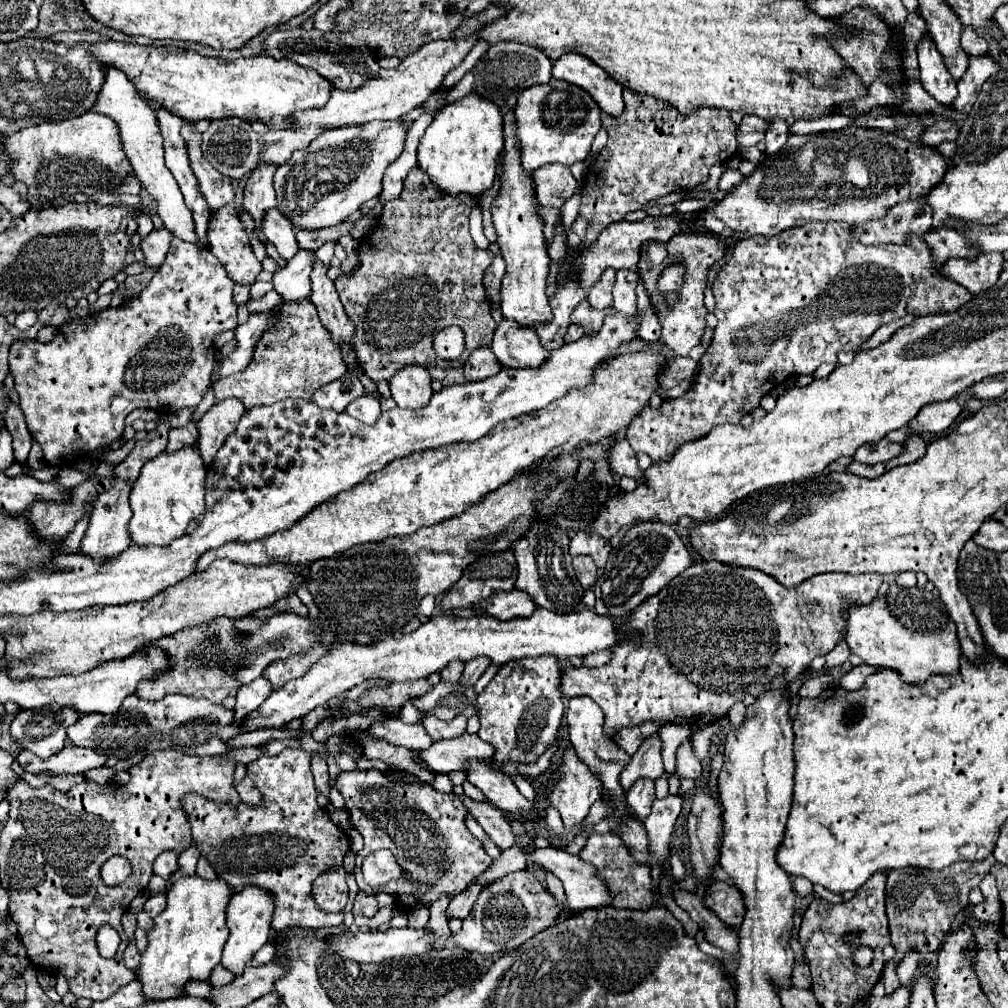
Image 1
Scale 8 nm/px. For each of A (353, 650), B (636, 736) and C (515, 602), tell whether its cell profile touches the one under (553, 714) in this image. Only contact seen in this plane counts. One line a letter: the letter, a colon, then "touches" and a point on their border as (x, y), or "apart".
A: touches (535, 657)
B: apart
C: apart

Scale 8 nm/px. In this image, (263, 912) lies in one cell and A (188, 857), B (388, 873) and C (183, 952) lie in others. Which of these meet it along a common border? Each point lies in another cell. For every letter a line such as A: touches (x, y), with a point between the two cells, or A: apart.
A: apart
B: apart
C: touches (227, 927)

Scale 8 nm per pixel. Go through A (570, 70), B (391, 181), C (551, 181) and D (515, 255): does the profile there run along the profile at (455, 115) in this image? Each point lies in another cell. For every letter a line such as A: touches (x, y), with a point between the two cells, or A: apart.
A: apart
B: touches (420, 138)
C: apart
D: touches (504, 141)

